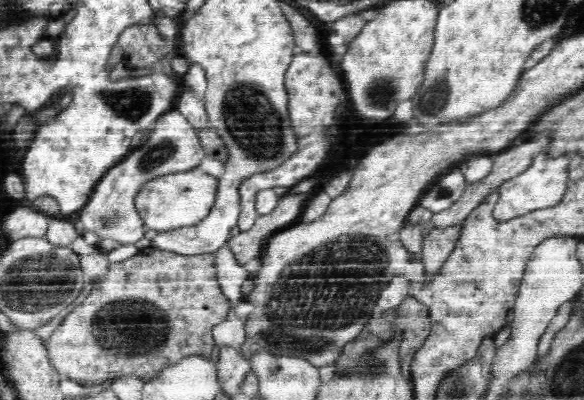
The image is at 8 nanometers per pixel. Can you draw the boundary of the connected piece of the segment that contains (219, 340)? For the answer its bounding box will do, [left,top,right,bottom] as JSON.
[212,303,248,351]

